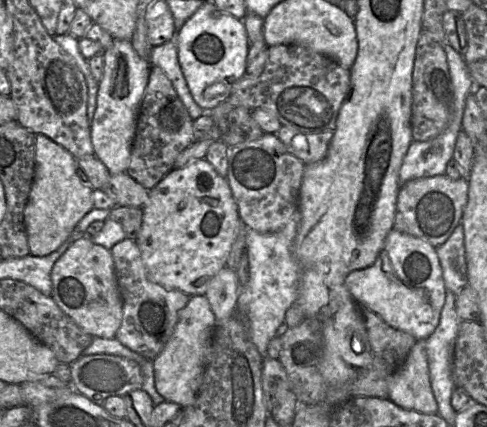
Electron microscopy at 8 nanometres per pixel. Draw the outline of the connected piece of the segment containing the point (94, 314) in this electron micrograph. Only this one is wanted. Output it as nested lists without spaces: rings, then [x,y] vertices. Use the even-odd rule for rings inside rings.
[[[89,236],[76,239],[54,263],[51,270],[51,297],[59,308],[82,330],[98,338],[114,338],[122,322],[122,298],[115,278],[110,250],[95,244]]]

